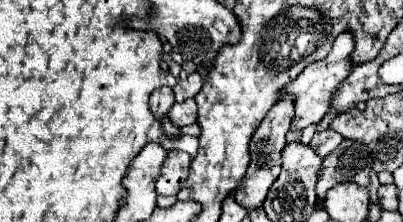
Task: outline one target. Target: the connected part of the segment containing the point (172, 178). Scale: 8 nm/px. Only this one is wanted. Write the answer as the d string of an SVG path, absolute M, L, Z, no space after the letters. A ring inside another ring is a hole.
M169 152L165 158L165 164L161 166L161 176L157 178L157 192L165 196L173 196L179 192L181 184L185 182L185 176L189 174L191 156L187 152Z

